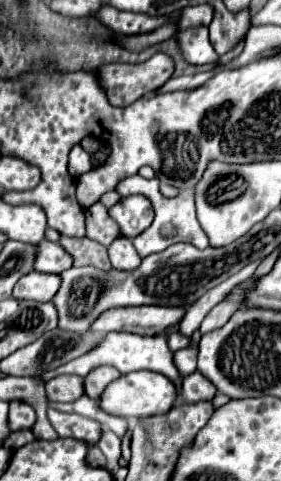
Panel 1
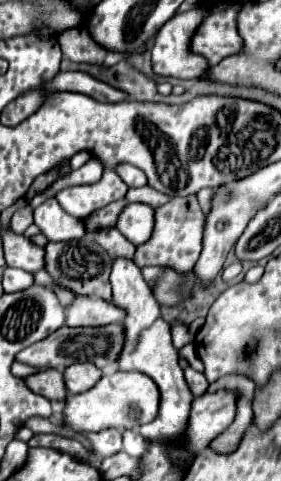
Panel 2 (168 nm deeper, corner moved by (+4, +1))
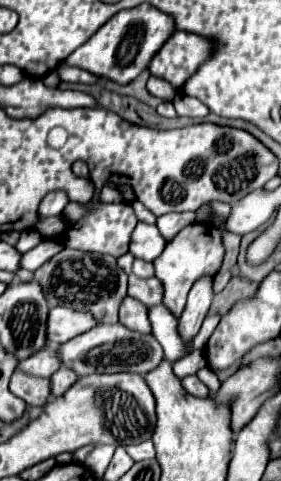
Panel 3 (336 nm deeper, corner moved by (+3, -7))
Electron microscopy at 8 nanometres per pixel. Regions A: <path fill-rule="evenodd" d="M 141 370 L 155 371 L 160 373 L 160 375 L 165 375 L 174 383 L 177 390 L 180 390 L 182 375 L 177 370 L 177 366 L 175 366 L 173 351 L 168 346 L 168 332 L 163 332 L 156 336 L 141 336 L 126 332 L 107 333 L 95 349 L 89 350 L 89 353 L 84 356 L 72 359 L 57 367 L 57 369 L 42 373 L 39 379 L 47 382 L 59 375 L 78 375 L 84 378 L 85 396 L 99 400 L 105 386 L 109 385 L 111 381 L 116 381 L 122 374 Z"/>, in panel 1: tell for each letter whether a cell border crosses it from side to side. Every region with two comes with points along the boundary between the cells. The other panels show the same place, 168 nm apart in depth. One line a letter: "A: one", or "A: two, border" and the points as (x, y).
A: two, border (122, 373), (113, 366), (100, 365), (92, 368), (83, 377)

